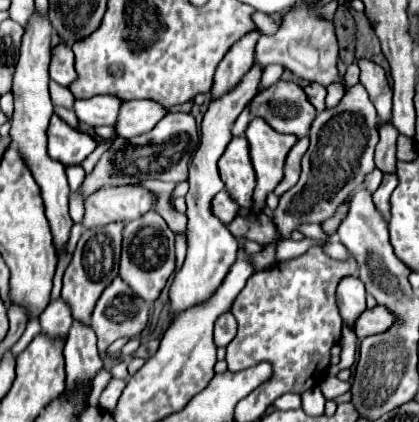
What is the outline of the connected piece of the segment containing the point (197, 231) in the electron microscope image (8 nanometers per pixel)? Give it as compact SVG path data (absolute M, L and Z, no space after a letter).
M254 64L226 96L210 100L210 106L204 114L202 138L200 138L200 146L190 164L190 178L188 178L190 188L186 194L188 254L186 254L186 262L184 262L182 270L176 274L176 278L170 286L172 314L180 314L188 306L200 304L200 302L204 302L204 298L210 298L214 294L216 286L220 286L220 282L224 280L224 274L228 274L228 266L232 266L232 262L236 260L238 240L230 234L228 226L218 216L212 214L212 198L224 188L224 182L218 174L216 162L218 162L220 154L224 152L224 148L228 146L228 142L232 140L232 132L230 132L232 124L236 122L238 114L248 104L248 98L252 98L252 94L256 94L260 80L262 80L262 72L264 72L264 68L260 64Z

